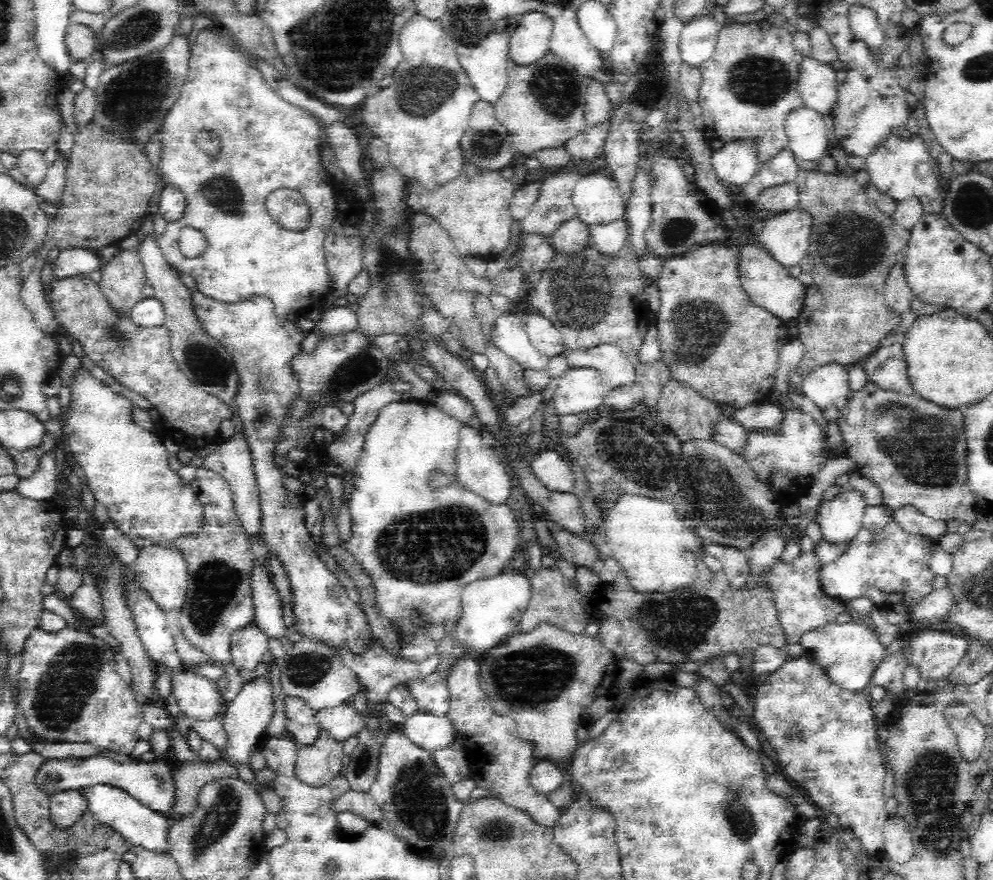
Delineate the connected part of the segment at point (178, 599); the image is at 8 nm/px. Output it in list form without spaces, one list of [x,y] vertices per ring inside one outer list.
[[[150,544],[144,546],[138,554],[136,560],[136,584],[138,590],[146,592],[150,596],[152,602],[156,602],[162,612],[180,612],[180,606],[186,600],[186,590],[188,590],[188,564],[184,554],[178,548],[168,548],[168,546],[160,546],[160,544]]]

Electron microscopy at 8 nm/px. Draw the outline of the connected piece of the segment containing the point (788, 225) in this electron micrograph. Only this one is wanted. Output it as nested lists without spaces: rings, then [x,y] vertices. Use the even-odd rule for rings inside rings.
[[[792,210],[766,220],[758,228],[762,248],[770,252],[788,270],[796,268],[810,250],[814,218],[804,210]]]

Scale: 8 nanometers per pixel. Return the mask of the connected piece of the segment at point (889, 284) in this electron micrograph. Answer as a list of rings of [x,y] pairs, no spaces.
[[[902,252],[898,256],[896,264],[892,266],[892,270],[888,274],[888,280],[886,280],[886,300],[900,314],[904,314],[910,308],[910,300],[914,296],[914,292],[912,292],[912,288],[908,284],[904,266],[906,266],[906,256]]]

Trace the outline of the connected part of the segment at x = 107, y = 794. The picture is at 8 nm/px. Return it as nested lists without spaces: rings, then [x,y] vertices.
[[[96,784],[96,786],[82,786],[76,788],[76,792],[82,796],[82,800],[86,802],[86,810],[102,824],[108,826],[110,830],[114,830],[116,834],[120,834],[124,840],[130,840],[134,846],[150,846],[150,848],[166,848],[166,840],[168,840],[168,818],[164,818],[162,814],[150,812],[144,806],[140,806],[136,800],[132,800],[126,792],[108,786],[108,784]]]

